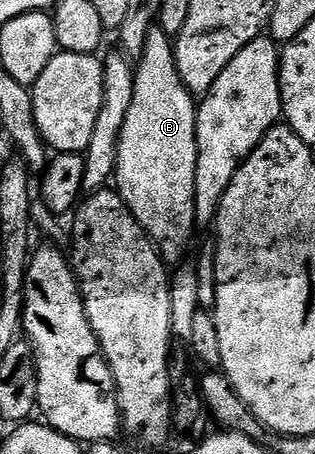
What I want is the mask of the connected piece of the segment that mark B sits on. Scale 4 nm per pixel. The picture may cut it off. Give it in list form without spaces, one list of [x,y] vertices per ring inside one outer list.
[[[158,24],[151,27],[145,40],[143,57],[138,59],[135,70],[133,104],[125,115],[125,124],[121,124],[121,136],[117,140],[117,164],[113,179],[114,189],[121,200],[131,210],[139,226],[147,237],[157,244],[157,249],[164,259],[179,258],[191,230],[195,224],[195,177],[197,176],[197,132],[195,116],[196,99],[185,88],[175,64],[175,48],[172,35],[164,32]]]

